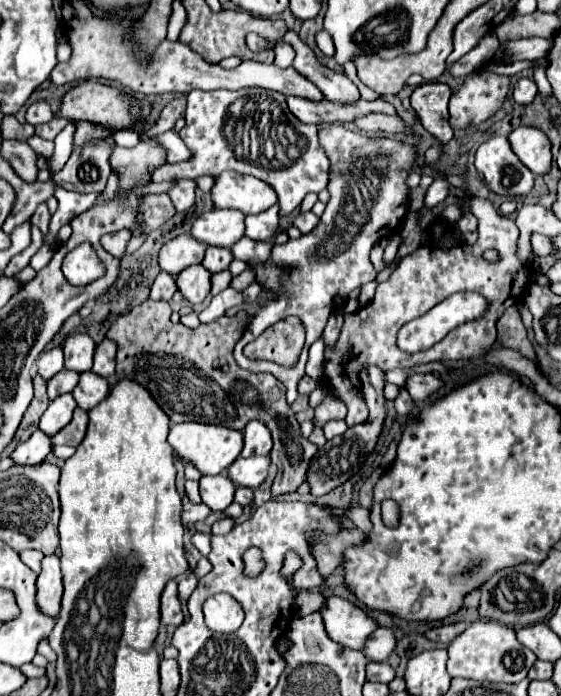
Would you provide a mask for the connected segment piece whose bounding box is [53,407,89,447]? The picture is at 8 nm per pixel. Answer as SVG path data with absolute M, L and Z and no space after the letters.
M77 407L77 411L73 413L73 419L69 425L65 425L57 435L53 435L53 443L55 445L71 445L71 447L77 447L85 433L87 433L87 425L89 425L89 415L87 411L81 411Z

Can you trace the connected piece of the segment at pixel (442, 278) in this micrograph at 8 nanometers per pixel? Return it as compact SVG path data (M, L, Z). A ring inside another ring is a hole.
M471 197L471 213L479 219L477 229L479 239L475 245L457 245L453 247L453 251L441 251L437 247L419 247L417 251L399 259L397 269L385 283L377 285L377 293L367 307L361 307L359 311L345 317L337 347L325 353L327 365L323 381L327 387L335 389L339 397L345 401L349 409L345 421L349 427L363 423L369 413L365 401L361 399L359 389L361 381L357 375L363 367L377 365L379 369L387 371L395 367L415 367L417 363L445 361L449 357L451 359L481 357L485 349L489 349L495 343L497 319L503 315L507 307L521 301L523 289L529 283L529 267L517 257L519 229L515 221L497 213L493 203L481 197ZM485 249L495 249L499 253L499 261L497 263L485 261L483 259ZM513 289L519 289L519 299L513 295ZM455 291L481 291L481 295L487 295L489 303L493 303L493 307L489 307L489 315L483 315L473 323L465 323L465 327L457 327L457 331L451 331L447 337L443 337L435 347L427 351L419 353L401 351L397 347L399 329L405 323L425 315L431 307L435 307ZM337 359L343 359L343 363L337 365Z

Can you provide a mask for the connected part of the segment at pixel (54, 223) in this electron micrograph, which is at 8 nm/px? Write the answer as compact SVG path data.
M55 187L55 197L59 201L59 207L51 219L51 229L49 229L49 235L45 239L47 245L55 245L55 237L57 237L57 231L61 225L69 223L73 217L77 217L79 213L87 211L93 207L97 195L81 195L81 193L71 193L71 191L65 191L63 187Z

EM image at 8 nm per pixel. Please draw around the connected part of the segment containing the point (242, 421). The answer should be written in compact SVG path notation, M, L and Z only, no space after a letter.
M147 299L133 307L129 315L121 315L107 337L119 347L117 381L127 377L143 385L173 423L203 421L241 431L249 419L261 419L273 435L271 455L279 469L273 497L277 497L293 493L305 481L309 459L313 459L317 447L301 435L297 415L285 401L283 383L271 373L245 371L233 359L237 333L247 329L247 319L247 311L239 311L233 317L225 315L215 323L187 329L181 323L171 323L165 301Z

